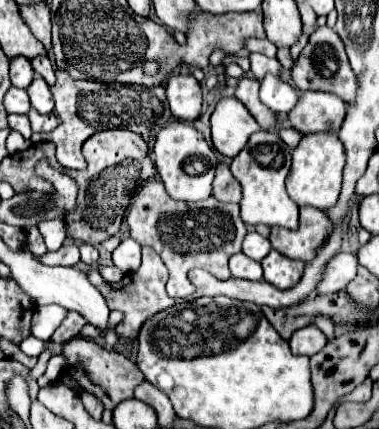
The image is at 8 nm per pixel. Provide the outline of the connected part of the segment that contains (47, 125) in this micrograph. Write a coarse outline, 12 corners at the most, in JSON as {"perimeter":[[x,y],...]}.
{"perimeter":[[28,111],[34,131],[52,131],[58,125],[54,113]]}

